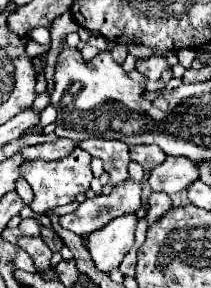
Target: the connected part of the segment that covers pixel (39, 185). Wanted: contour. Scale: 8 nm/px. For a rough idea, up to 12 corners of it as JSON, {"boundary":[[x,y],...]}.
{"boundary":[[91,155],[25,161],[20,175],[34,191],[32,211],[66,205],[90,189]]}

